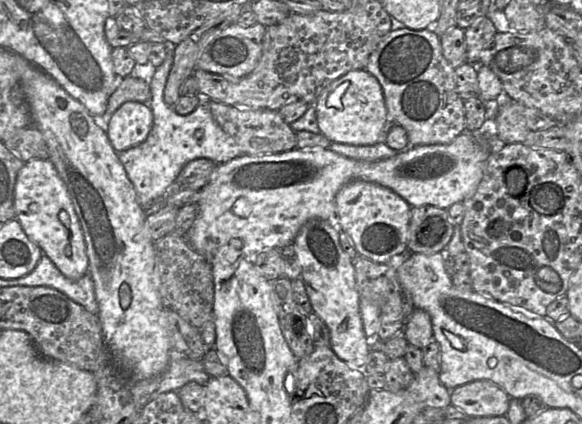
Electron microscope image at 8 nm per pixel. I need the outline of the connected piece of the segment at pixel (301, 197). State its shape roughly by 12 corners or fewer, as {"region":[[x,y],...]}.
{"region":[[489,129],[380,161],[329,148],[217,164],[186,236],[211,266],[336,223],[352,180],[411,207],[469,198]]}

